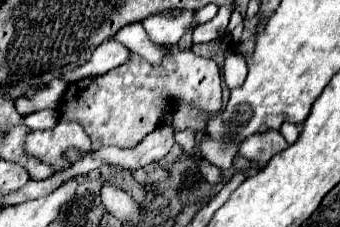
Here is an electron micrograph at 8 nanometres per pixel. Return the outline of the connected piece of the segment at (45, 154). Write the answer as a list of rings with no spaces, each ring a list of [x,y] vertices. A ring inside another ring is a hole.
[[[59,120],[52,130],[32,130],[26,136],[24,148],[28,156],[34,156],[60,172],[70,166],[70,162],[64,158],[64,152],[68,148],[90,152],[92,144],[80,124]]]

